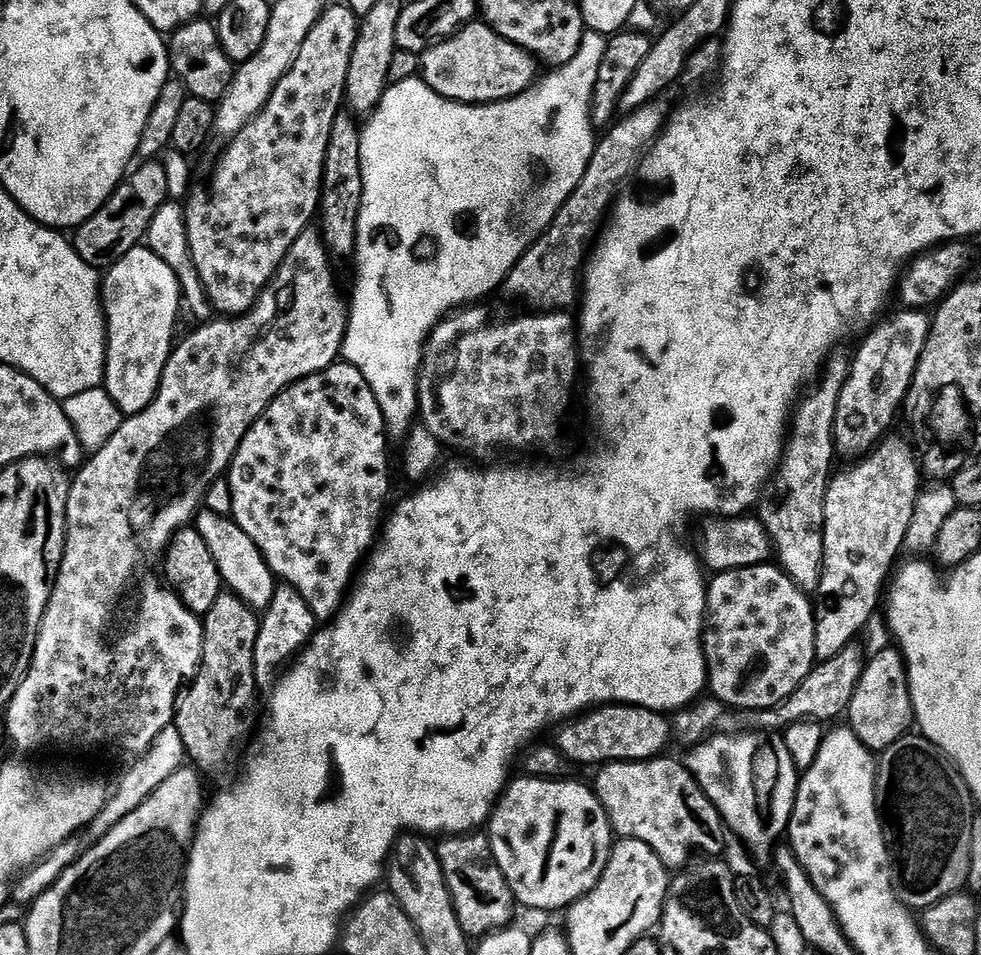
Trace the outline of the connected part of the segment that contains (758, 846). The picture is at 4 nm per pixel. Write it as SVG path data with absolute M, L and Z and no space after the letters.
M719 733L693 747L684 763L692 776L703 785L707 794L721 810L727 829L746 844L749 852L760 860L767 858L778 838L787 833L792 820L794 802L797 798L800 770L790 755L790 750L781 735L777 733Z

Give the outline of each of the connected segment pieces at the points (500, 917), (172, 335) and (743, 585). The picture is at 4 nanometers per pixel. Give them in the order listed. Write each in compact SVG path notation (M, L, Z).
M469 834L441 839L436 854L444 871L445 884L453 900L458 922L469 938L483 938L509 927L515 921L512 919L518 911L516 895L512 893L510 882L506 882L506 874L502 874L494 858L487 835Z
M148 246L120 261L111 269L110 276L112 293L106 296L106 391L125 417L137 416L147 411L160 393L164 371L177 343L176 323L180 320L180 308L182 312L182 291L173 270Z
M770 565L717 573L709 581L704 633L709 689L715 699L734 710L762 711L784 704L797 692L817 663L818 616L813 601L811 604L809 595L801 591L782 568Z

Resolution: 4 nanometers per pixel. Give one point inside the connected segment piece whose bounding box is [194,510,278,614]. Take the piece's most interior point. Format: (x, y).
(243, 567)

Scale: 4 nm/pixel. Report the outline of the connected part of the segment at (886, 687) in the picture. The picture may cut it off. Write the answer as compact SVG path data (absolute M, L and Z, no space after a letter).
M895 647L882 649L873 660L871 657L865 663L864 677L860 679L858 690L850 702L846 720L855 736L876 754L887 753L889 748L909 735L908 727L913 727L914 717L908 668L904 665L904 657Z

